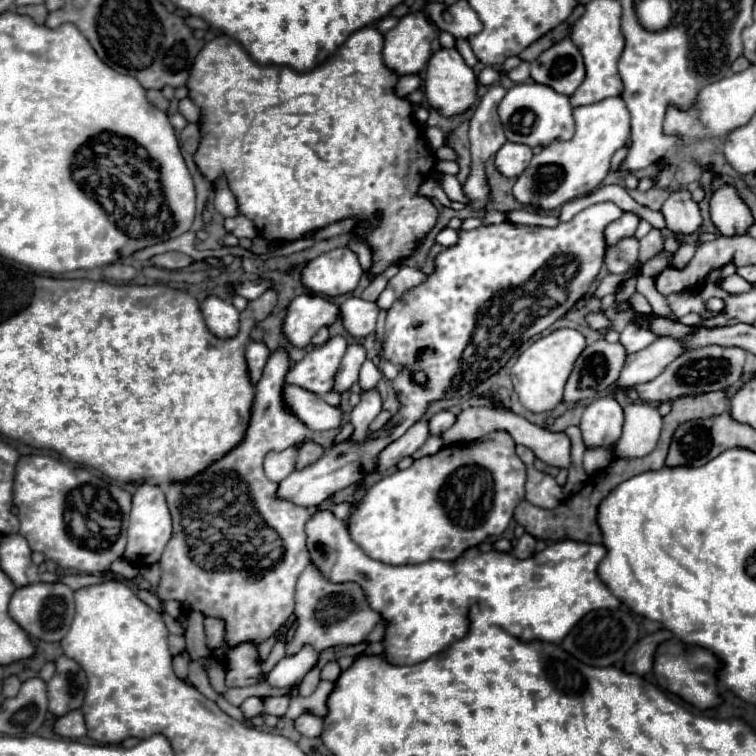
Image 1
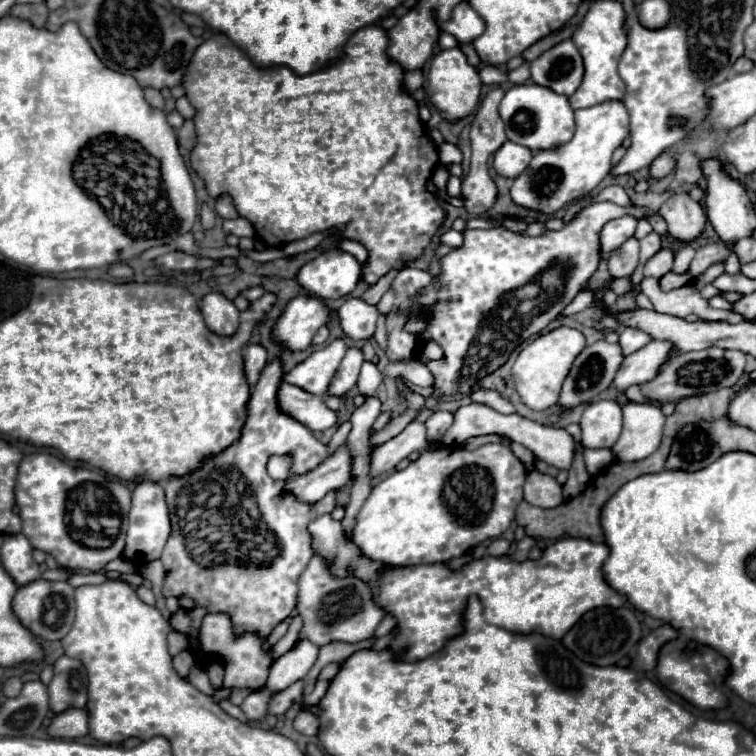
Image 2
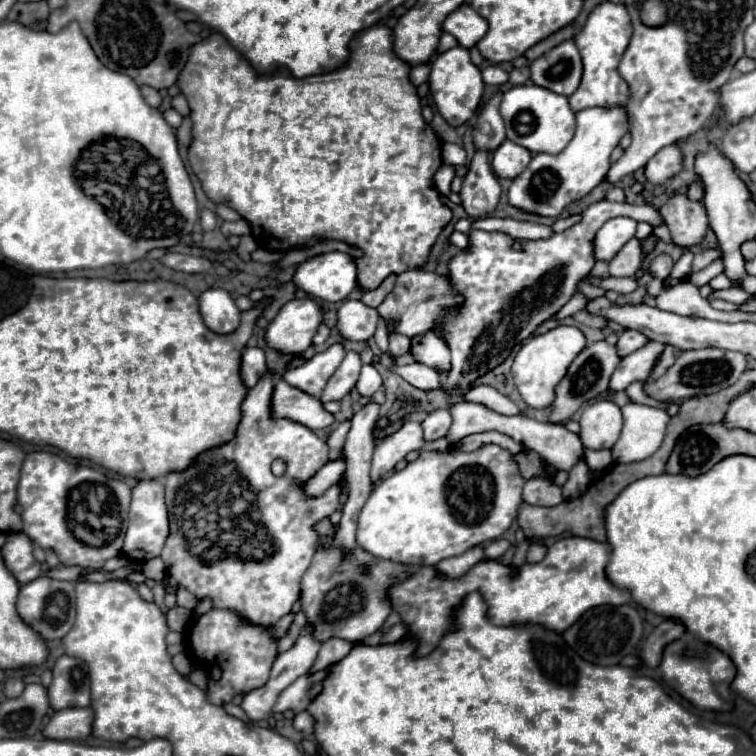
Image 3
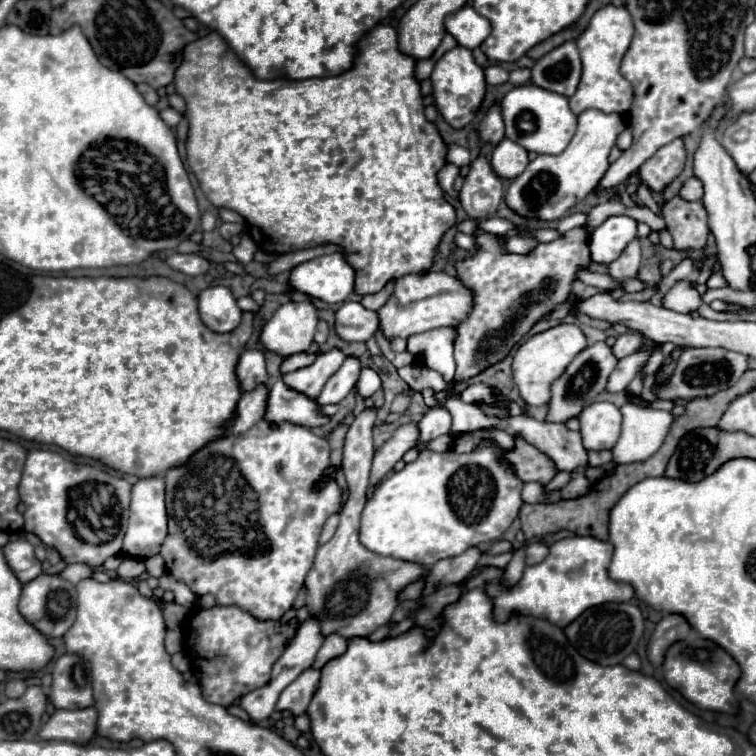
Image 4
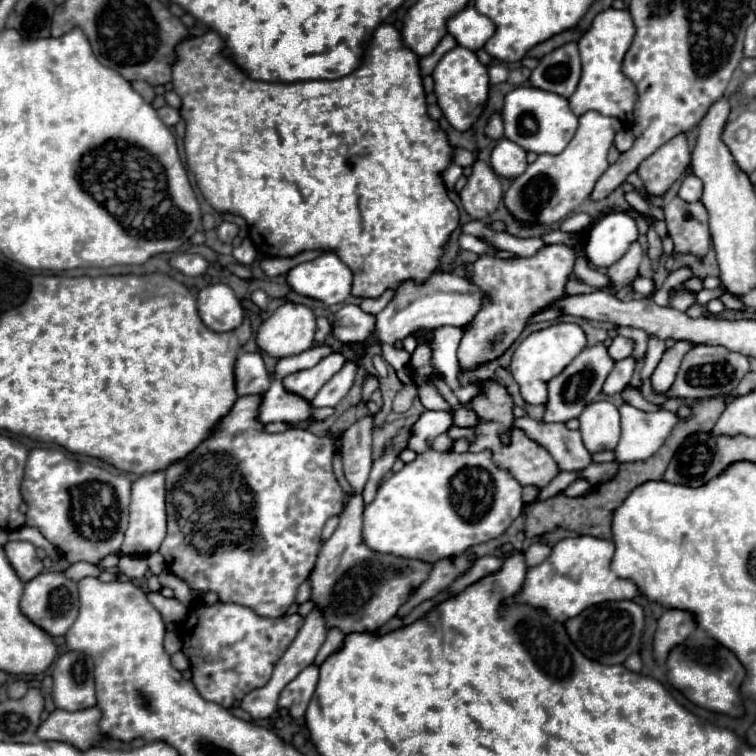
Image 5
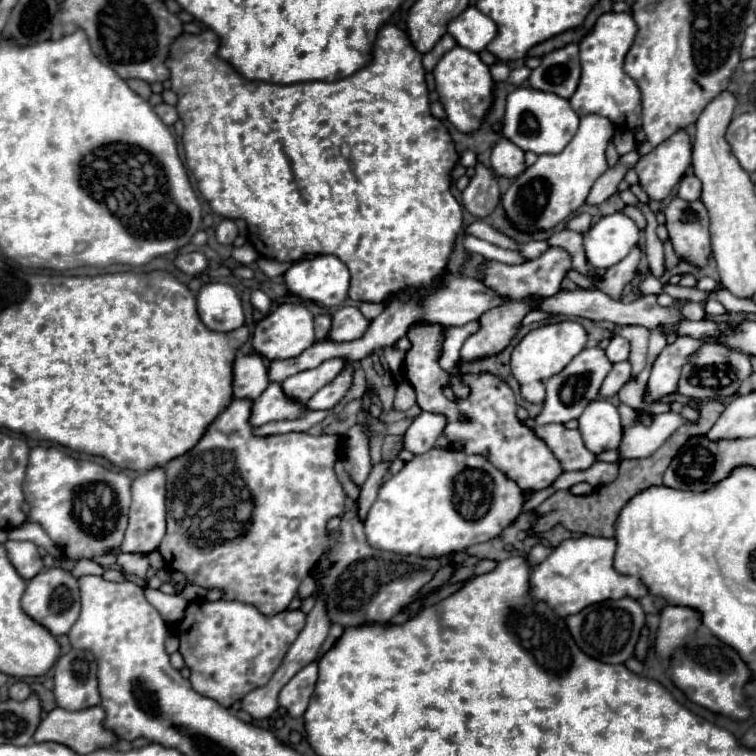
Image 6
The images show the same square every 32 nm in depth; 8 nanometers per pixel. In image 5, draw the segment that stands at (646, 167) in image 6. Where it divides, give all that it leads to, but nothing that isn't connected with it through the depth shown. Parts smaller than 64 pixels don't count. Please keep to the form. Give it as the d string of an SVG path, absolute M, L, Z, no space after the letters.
M686 134L674 136L670 142L660 146L652 156L640 162L636 168L644 182L648 196L662 198L670 186L684 174L690 164L690 148Z

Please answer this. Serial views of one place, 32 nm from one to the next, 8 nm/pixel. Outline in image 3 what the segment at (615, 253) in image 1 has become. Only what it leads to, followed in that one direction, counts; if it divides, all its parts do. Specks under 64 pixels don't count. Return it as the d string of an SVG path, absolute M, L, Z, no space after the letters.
M632 238L610 262L610 276L634 276L640 268L640 240Z

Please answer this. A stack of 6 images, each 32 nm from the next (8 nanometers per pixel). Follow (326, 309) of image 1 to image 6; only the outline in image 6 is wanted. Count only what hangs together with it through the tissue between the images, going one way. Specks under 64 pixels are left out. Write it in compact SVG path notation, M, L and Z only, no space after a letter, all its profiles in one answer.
M282 304L278 306L270 316L258 322L254 336L252 336L252 348L254 354L260 354L262 358L268 360L280 360L280 358L294 358L302 354L306 348L310 348L316 338L314 338L314 316L310 314L308 308L300 304Z

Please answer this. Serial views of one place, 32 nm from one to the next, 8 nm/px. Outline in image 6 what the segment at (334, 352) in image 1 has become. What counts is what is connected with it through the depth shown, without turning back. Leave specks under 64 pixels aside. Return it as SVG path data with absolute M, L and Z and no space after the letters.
M334 358L330 362L324 362L322 366L318 368L312 368L312 370L304 370L304 372L298 372L290 378L286 378L282 382L282 390L284 394L290 398L290 400L296 400L296 402L308 402L320 388L324 388L326 384L334 382L334 378L342 372L344 368L344 362L340 358Z

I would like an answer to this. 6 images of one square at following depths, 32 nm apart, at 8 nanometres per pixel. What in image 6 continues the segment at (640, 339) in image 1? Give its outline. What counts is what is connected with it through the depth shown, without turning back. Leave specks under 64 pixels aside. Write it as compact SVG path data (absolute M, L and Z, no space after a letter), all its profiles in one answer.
M614 336L606 348L606 356L612 364L616 362L624 362L628 358L628 352L630 352L630 344L628 340L624 340L622 336Z

